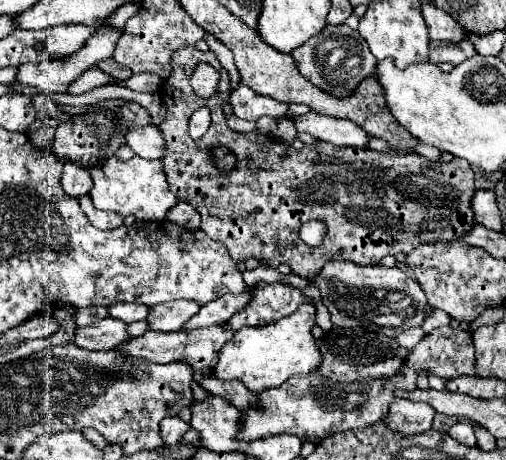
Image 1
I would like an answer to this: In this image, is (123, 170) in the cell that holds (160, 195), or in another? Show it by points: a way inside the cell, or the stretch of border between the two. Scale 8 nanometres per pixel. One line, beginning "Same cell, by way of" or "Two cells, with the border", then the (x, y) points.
Same cell, by way of (137, 192)

